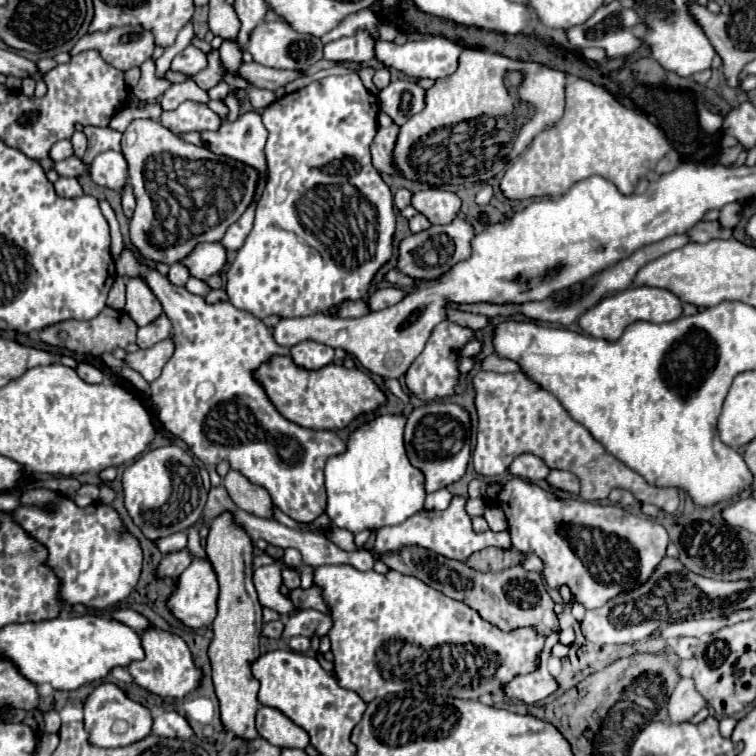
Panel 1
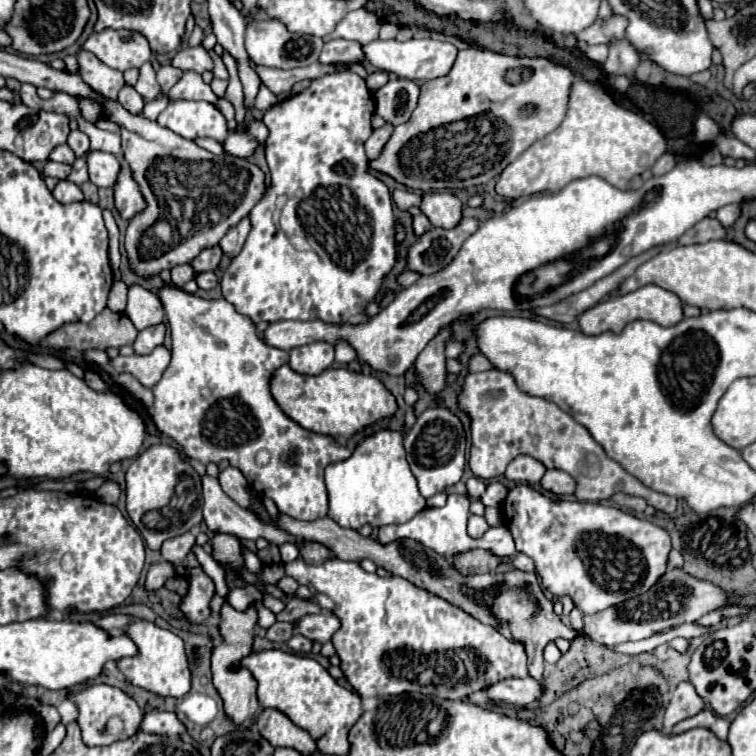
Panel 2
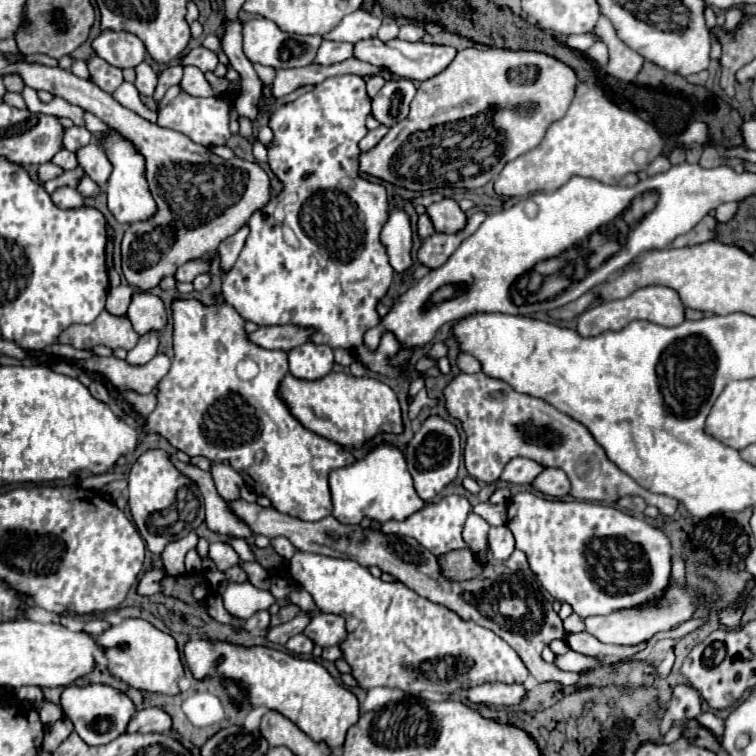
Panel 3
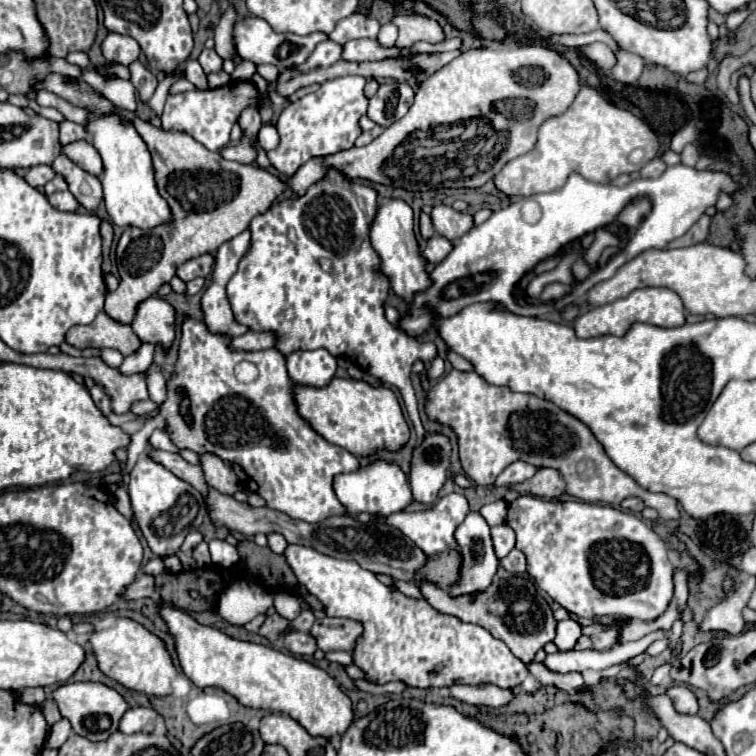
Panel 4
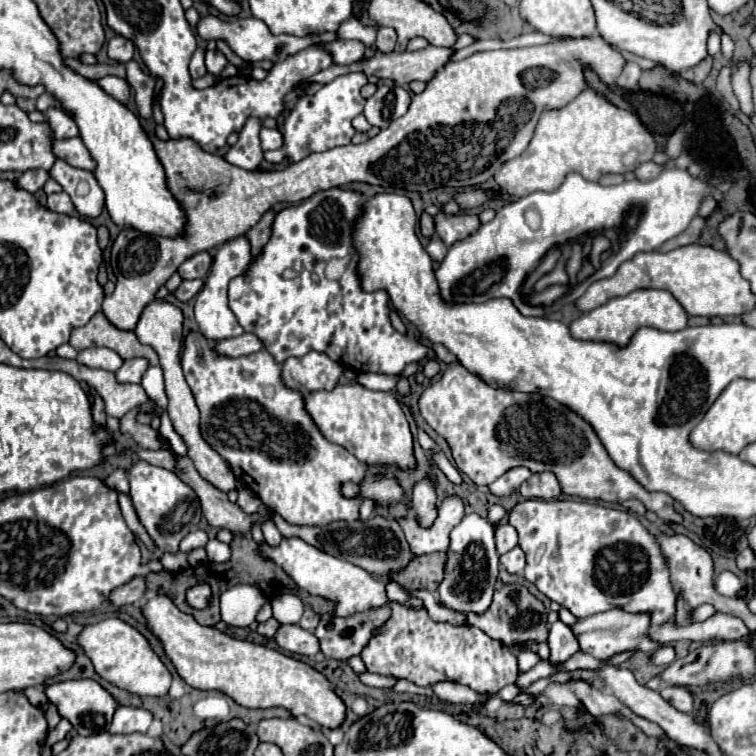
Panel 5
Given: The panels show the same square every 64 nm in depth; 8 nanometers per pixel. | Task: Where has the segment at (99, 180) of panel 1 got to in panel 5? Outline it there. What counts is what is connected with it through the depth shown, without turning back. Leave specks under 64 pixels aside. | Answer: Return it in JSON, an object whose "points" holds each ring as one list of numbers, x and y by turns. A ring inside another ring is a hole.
{"points":[[80,138,56,140,54,154,56,154,56,158,62,158,76,168,84,168,84,170,96,168,96,162,92,162,92,154,88,154,88,148,84,146,84,142,80,142]]}

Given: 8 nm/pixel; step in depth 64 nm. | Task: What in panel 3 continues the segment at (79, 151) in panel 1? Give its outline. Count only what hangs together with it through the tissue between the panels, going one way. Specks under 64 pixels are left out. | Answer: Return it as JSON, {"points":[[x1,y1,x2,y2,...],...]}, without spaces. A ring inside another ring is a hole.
{"points":[[72,126,72,128,68,128,66,134,64,134,64,148,76,152,76,150,80,150,80,146,90,144,90,140,92,140,92,136,90,136,90,132,88,132,86,128]]}

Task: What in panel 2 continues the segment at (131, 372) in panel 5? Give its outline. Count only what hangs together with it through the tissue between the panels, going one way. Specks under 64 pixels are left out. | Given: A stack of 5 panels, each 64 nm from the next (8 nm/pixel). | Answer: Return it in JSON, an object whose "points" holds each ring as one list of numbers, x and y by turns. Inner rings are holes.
{"points":[[162,322,160,326,150,326,146,330,138,332,138,338,134,342,134,352,136,354,150,354,156,346,164,342,166,336,166,324]]}

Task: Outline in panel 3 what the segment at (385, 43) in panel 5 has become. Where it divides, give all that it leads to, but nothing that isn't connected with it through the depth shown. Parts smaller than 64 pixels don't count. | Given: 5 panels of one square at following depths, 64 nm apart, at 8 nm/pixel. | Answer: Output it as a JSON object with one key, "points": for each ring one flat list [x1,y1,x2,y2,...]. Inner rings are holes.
{"points":[[385,19,382,22,382,28,380,28,380,32,378,32,378,38,380,40,392,40,392,38,396,38,399,33,399,26,392,19]]}

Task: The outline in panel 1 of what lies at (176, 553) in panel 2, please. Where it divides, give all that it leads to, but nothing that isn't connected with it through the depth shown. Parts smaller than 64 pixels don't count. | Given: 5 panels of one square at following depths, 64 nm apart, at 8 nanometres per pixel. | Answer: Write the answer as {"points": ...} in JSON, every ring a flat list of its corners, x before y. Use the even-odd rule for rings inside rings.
{"points":[[180,532,180,534,170,534,170,536,164,536,164,538,158,538,158,540,154,542,154,546,156,546,162,554,170,554,170,552,182,550,182,548,186,548,186,534]]}

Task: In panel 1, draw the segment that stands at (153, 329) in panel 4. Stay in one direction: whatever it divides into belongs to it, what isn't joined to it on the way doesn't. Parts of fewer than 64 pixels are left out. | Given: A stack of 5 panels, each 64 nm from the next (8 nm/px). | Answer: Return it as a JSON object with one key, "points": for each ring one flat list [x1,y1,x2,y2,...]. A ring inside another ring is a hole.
{"points":[[130,278,126,282,126,308,124,308,124,312,130,314,130,318,138,326,146,326,162,314,162,304,158,302,158,298,154,296,154,292,148,288,146,282,142,282,140,278]]}

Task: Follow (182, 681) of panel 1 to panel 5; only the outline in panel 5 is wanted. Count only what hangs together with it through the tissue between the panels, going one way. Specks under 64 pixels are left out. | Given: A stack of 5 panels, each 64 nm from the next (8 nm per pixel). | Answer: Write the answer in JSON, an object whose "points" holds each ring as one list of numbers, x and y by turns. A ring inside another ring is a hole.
{"points":[[108,618,100,624,86,626,82,634,78,636,78,644,86,650,90,656,94,670,108,682,116,684,118,688,124,688,138,696,164,696,170,690,172,674,162,662,162,658,152,650,148,638,144,638,142,632,138,632,134,626,120,618]]}

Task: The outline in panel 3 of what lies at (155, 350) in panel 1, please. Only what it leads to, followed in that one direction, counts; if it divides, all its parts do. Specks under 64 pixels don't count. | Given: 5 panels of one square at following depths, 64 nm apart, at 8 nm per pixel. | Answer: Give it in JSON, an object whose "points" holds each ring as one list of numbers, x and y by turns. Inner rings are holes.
{"points":[[156,354,144,366,128,366,126,360,120,358,94,358,94,360,78,360,76,366,84,366,86,370,98,372,116,388,130,388,140,394,148,394,156,388,160,378,170,370,170,358,166,354]]}

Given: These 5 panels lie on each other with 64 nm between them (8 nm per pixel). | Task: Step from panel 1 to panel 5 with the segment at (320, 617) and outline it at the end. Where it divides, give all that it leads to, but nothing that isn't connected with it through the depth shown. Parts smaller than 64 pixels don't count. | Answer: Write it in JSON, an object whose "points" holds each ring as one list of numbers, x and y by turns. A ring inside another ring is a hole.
{"points":[[388,608,366,610,348,618,326,618,320,620,314,636,320,640,320,648,328,658,346,660,350,656,358,656,372,638,374,630,388,618]]}

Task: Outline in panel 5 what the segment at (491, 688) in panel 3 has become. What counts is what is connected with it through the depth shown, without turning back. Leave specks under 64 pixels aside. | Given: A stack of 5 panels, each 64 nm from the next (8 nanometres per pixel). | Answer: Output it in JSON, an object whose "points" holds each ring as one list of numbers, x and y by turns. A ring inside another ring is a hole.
{"points":[[438,682,432,686,436,696,450,704,486,704,492,694,476,694,476,690,468,690,468,686,460,686,456,682]]}

